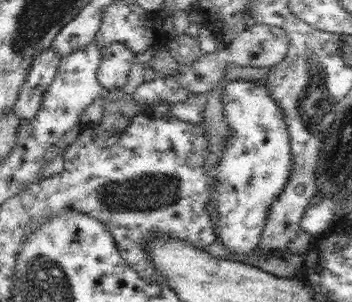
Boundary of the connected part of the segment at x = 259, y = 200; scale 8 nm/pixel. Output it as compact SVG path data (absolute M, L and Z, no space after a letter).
M256 79L228 82L223 102L229 143L217 166L213 190L219 214L217 238L233 254L246 256L257 250L270 206L288 182L292 168L290 135L283 112L268 94L266 85L258 85Z

